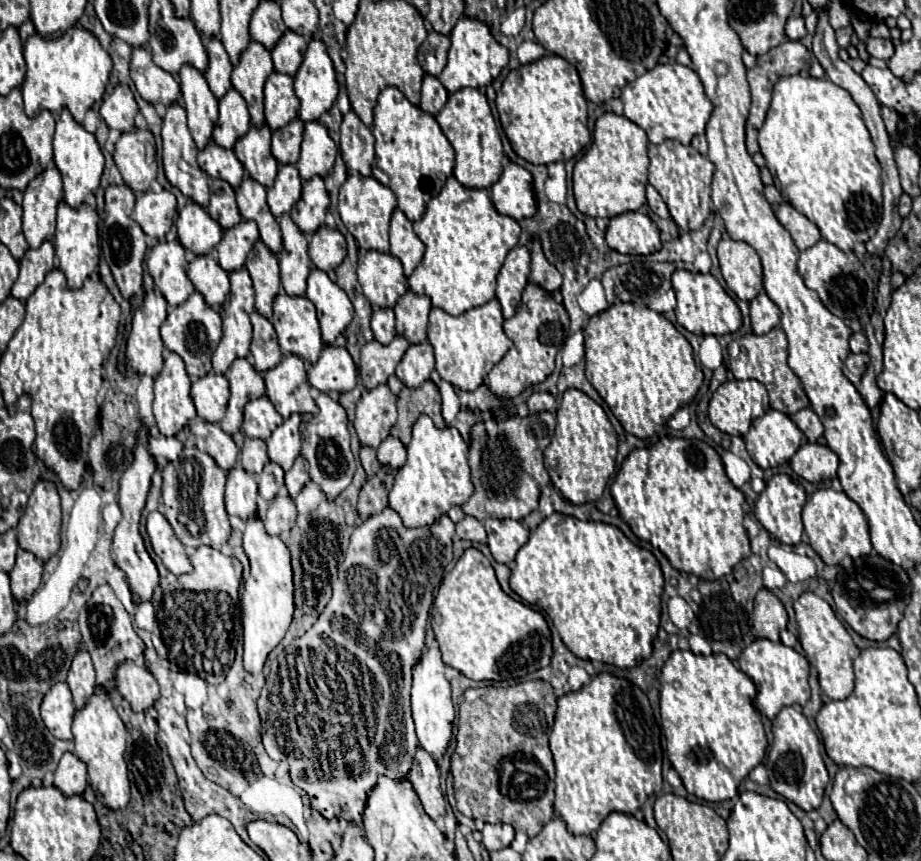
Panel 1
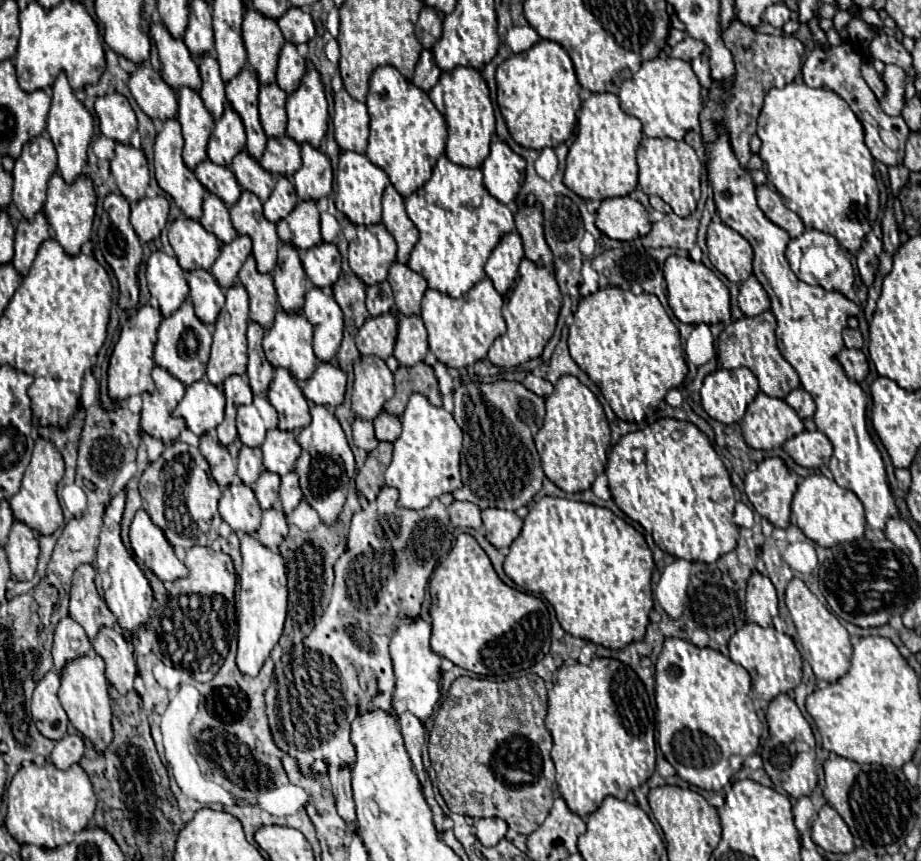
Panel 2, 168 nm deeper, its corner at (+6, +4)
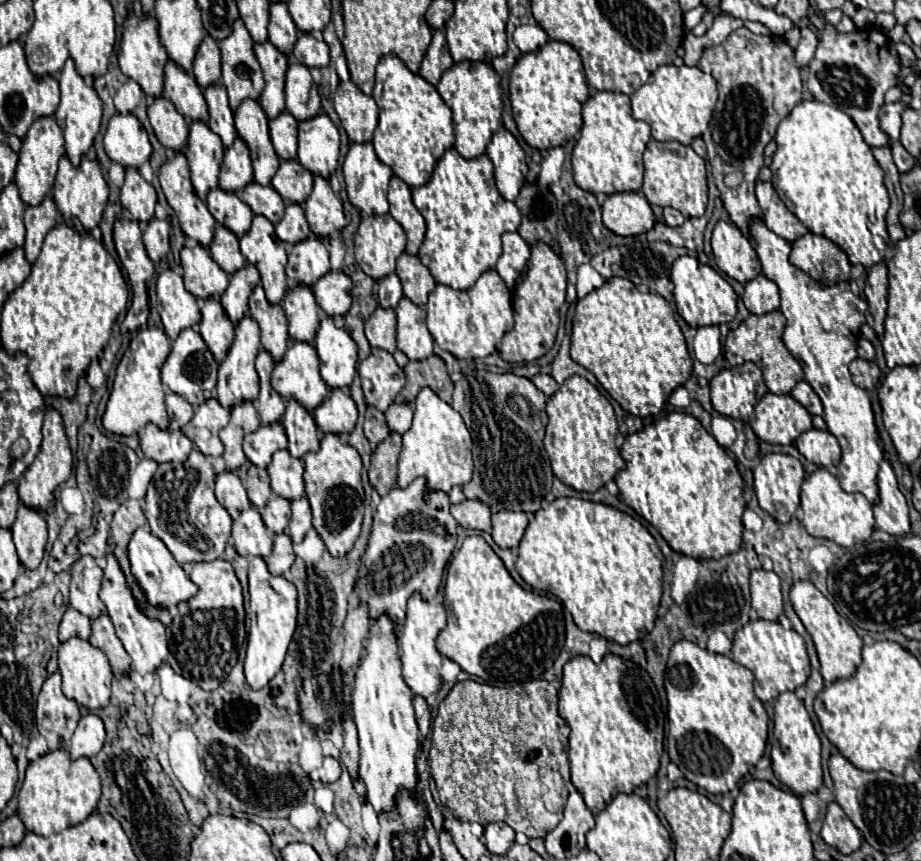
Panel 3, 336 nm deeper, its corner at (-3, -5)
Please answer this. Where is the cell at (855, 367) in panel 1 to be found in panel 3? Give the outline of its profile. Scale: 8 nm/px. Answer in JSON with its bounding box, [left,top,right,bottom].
[850,359,880,391]

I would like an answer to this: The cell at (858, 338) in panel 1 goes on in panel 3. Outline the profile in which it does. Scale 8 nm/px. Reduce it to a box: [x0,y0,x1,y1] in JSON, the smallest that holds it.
[857,338,875,361]

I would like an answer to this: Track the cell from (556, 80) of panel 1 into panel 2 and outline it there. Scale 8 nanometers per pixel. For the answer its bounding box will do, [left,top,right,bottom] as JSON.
[497,40,581,148]

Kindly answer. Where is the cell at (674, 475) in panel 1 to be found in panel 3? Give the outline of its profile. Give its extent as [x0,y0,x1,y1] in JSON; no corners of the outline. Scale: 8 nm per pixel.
[614,413,746,559]

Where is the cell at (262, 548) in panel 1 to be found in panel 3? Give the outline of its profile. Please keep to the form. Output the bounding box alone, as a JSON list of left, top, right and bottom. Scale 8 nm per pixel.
[244,557,298,689]

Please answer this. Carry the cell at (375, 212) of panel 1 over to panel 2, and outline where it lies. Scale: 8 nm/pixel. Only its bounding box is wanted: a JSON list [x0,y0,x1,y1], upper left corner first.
[335,150,389,224]

